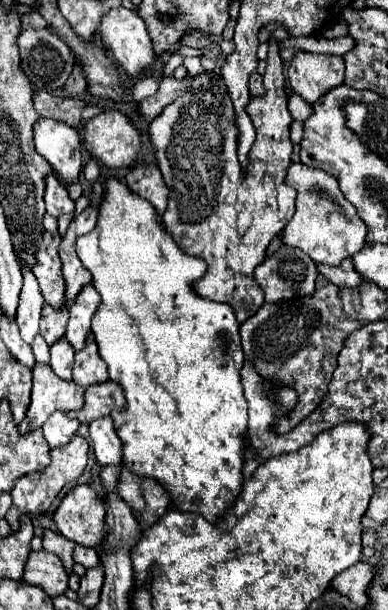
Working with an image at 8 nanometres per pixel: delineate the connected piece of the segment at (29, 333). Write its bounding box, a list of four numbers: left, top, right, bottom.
[16,267,44,345]

